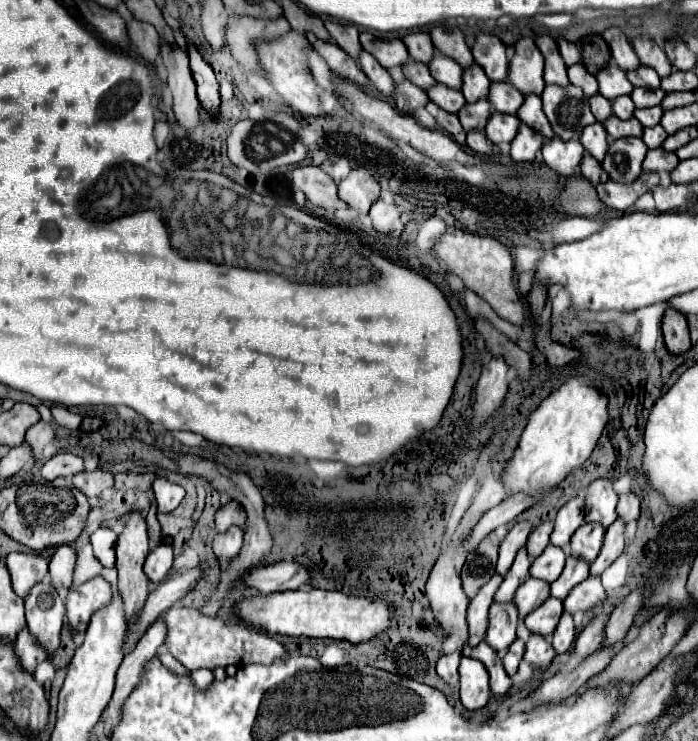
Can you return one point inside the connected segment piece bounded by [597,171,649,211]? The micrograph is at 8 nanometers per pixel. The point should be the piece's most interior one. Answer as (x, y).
(621, 197)

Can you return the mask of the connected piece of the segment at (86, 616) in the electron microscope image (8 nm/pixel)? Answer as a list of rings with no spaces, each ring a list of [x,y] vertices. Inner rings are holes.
[[[93,577],[77,589],[71,589],[65,603],[69,625],[75,631],[85,631],[91,615],[111,603],[111,585],[103,577]]]

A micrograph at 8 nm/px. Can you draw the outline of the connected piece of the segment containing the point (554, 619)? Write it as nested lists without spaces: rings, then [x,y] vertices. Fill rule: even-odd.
[[[549,597],[541,607],[537,607],[533,613],[525,617],[525,627],[531,633],[549,637],[555,631],[561,613],[563,613],[563,603],[555,597]]]

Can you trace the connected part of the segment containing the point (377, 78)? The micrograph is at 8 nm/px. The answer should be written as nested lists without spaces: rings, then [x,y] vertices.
[[[361,51],[359,55],[359,63],[361,63],[361,69],[363,73],[369,77],[369,81],[387,97],[391,97],[395,93],[395,83],[391,79],[391,75],[387,73],[387,69],[383,69],[377,59],[373,55],[369,55],[367,51]]]

